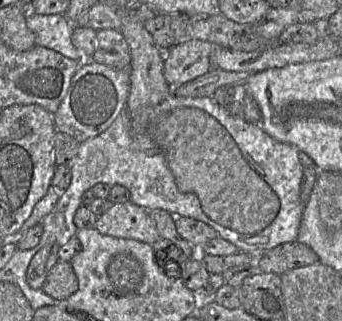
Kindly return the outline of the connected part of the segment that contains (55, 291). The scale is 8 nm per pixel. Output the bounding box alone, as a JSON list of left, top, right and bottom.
[41,260,78,301]

